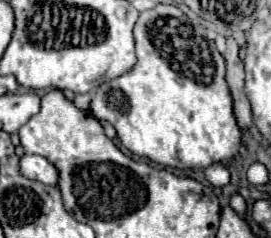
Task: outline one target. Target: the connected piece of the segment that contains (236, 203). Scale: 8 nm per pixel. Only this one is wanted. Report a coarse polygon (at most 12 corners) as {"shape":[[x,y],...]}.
{"shape":[[238,192],[230,194],[230,208],[246,216],[246,200]]}

